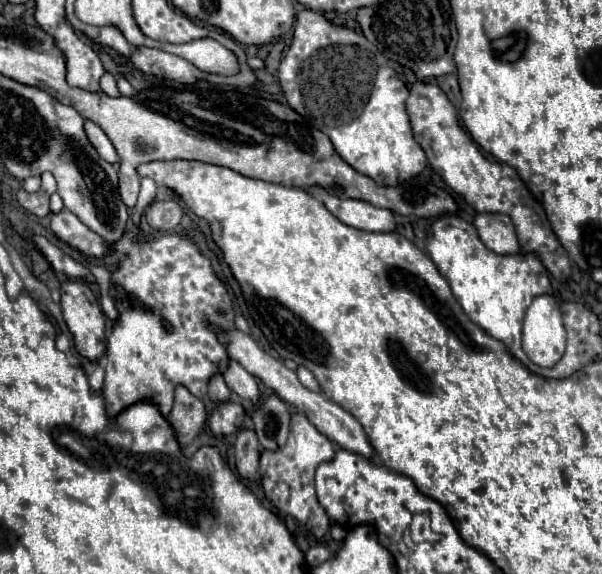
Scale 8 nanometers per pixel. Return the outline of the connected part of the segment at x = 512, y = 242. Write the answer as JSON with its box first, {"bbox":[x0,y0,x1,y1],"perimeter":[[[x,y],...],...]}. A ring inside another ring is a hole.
{"bbox":[474,213,518,255],"perimeter":[[[478,213],[474,217],[474,227],[478,229],[478,235],[482,243],[500,255],[512,255],[518,253],[518,239],[514,225],[508,215],[502,213]]]}

